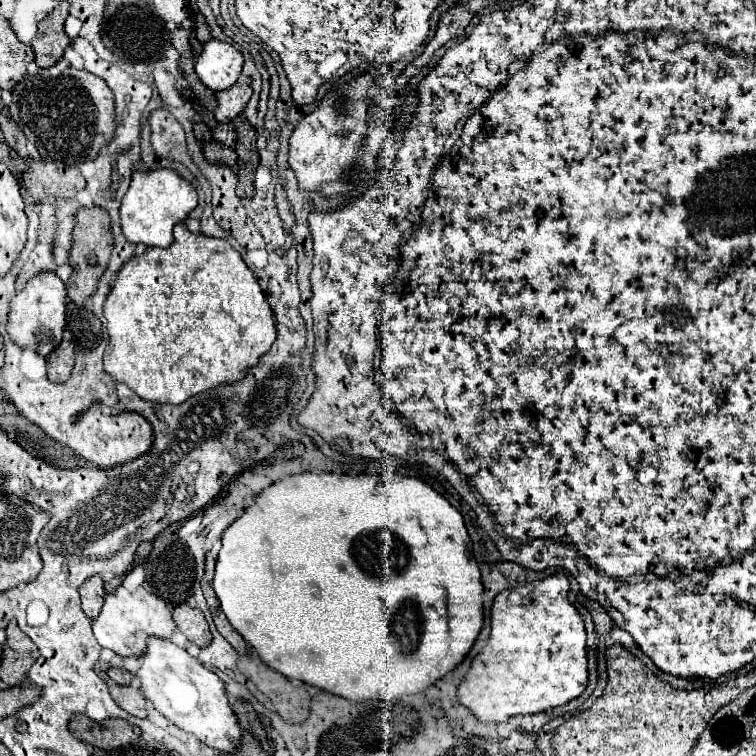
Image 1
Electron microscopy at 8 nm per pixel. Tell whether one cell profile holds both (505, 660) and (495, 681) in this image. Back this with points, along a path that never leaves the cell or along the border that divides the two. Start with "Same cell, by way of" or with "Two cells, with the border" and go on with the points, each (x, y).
Same cell, by way of (502, 672)

